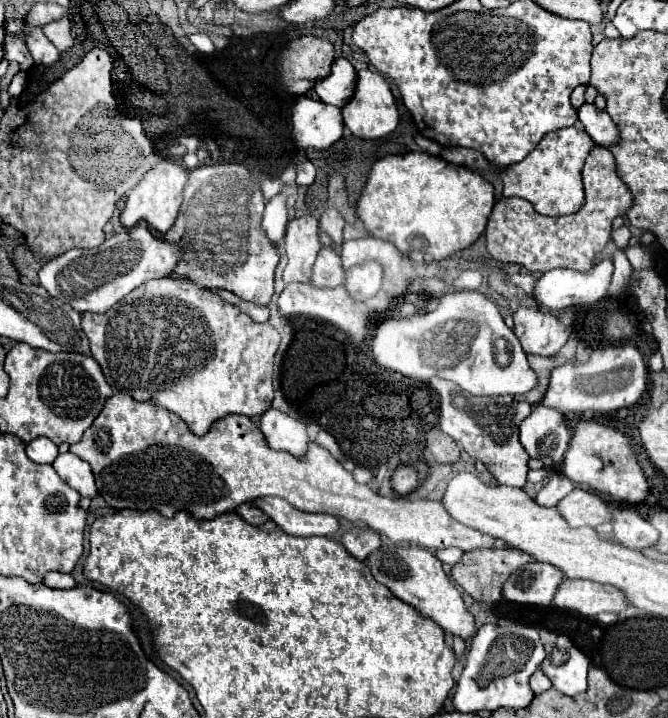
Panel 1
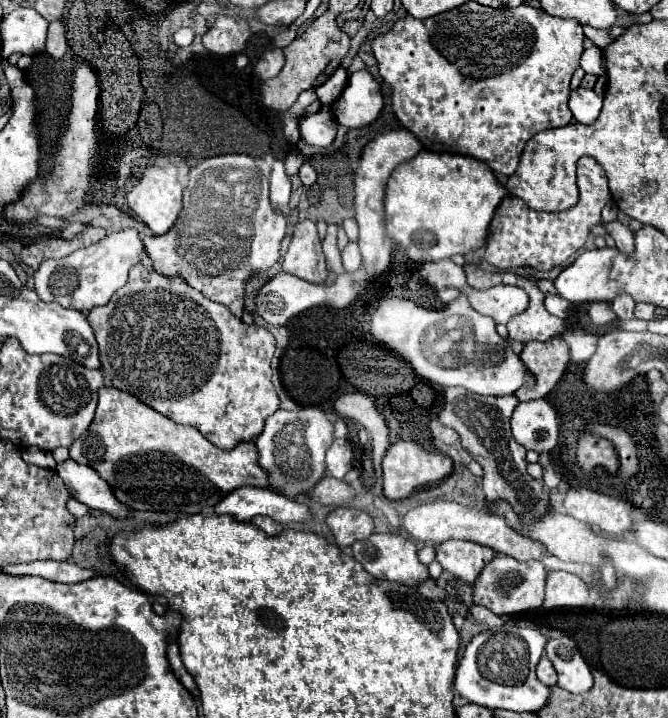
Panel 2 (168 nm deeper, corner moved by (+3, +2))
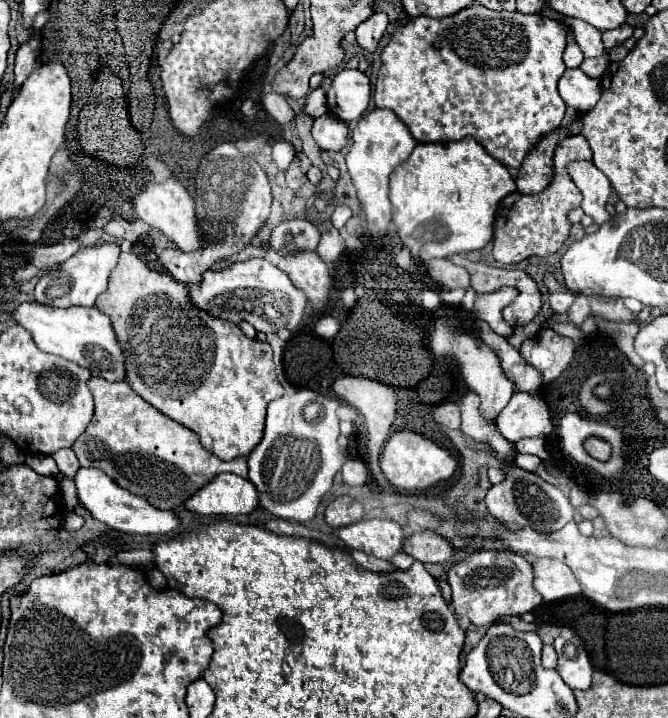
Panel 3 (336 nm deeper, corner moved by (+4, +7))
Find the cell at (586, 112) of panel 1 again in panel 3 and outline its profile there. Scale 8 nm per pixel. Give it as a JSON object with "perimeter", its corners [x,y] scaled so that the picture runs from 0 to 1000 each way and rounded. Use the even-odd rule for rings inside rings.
{"perimeter":[[[868,95],[847,97],[835,114],[838,136],[847,148],[859,150],[862,156],[880,156],[898,139],[901,120],[898,111],[877,106]]]}

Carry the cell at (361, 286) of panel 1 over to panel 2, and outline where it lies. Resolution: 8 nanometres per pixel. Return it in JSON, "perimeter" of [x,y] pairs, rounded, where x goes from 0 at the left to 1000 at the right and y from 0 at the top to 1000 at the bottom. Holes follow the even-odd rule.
{"perimeter":[[[591,180],[582,185],[567,185],[561,188],[540,210],[537,230],[531,235],[531,305],[537,311],[537,347],[543,355],[543,372],[549,375],[552,386],[570,380],[582,369],[585,358],[585,333],[576,325],[576,291],[573,291],[573,277],[576,277],[576,260],[579,260],[579,247],[588,241],[588,235],[612,221],[618,221],[633,202],[627,199],[624,191],[615,188],[609,180]]]}

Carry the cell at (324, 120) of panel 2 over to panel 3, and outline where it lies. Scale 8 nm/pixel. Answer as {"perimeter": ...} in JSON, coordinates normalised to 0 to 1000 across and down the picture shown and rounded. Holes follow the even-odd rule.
{"perimeter":[[[500,159],[476,162],[467,175],[467,192],[482,209],[509,209],[518,203],[521,178]]]}

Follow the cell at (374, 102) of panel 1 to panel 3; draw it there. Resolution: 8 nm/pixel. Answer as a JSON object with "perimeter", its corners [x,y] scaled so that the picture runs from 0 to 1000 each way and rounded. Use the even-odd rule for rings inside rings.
{"perimeter":[[[539,97],[506,100],[490,128],[491,150],[512,170],[542,164],[551,153],[554,136],[554,109]]]}

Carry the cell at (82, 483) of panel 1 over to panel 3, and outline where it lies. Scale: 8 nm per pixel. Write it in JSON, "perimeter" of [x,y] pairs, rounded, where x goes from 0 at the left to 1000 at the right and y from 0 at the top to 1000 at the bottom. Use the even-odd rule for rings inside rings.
{"perimeter":[[[117,652],[111,674],[117,680],[120,699],[135,710],[135,716],[144,724],[156,727],[165,738],[192,744],[249,744],[263,738],[266,733],[266,721],[260,719],[260,713],[225,705],[216,694],[201,691],[186,680],[180,680],[177,674],[171,674],[171,669],[165,669],[165,663],[159,663],[159,657],[150,657],[147,652]]]}

